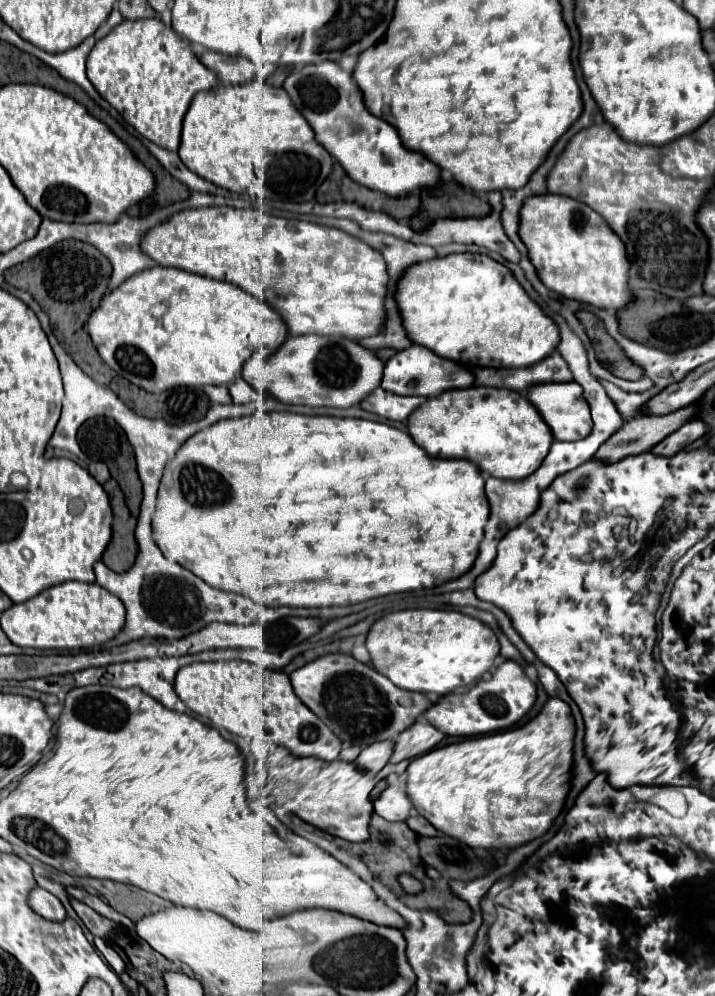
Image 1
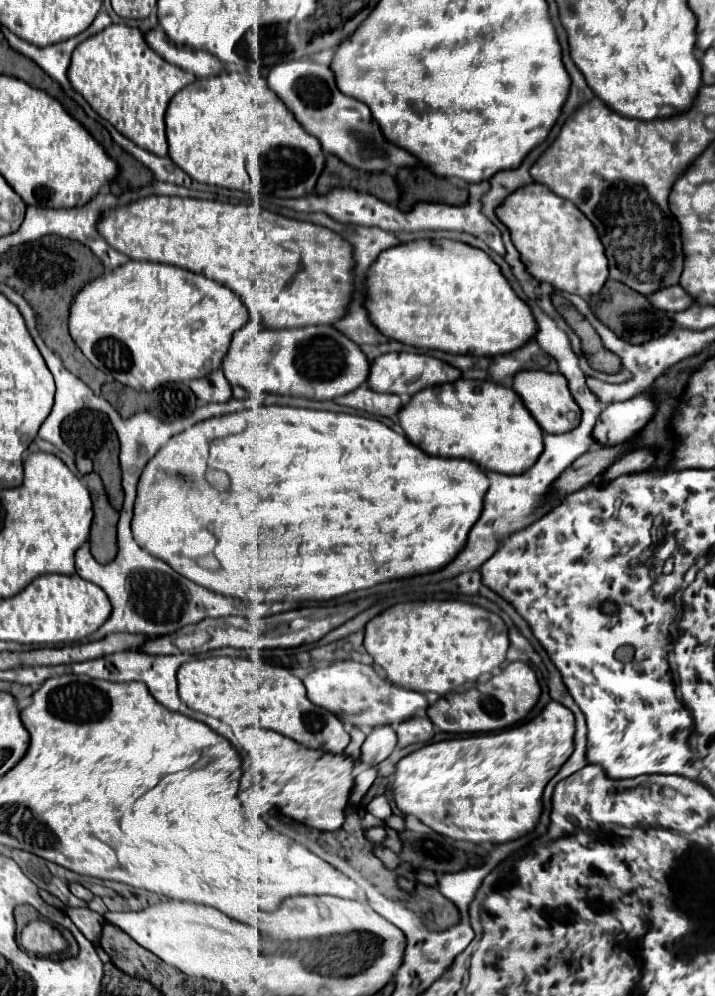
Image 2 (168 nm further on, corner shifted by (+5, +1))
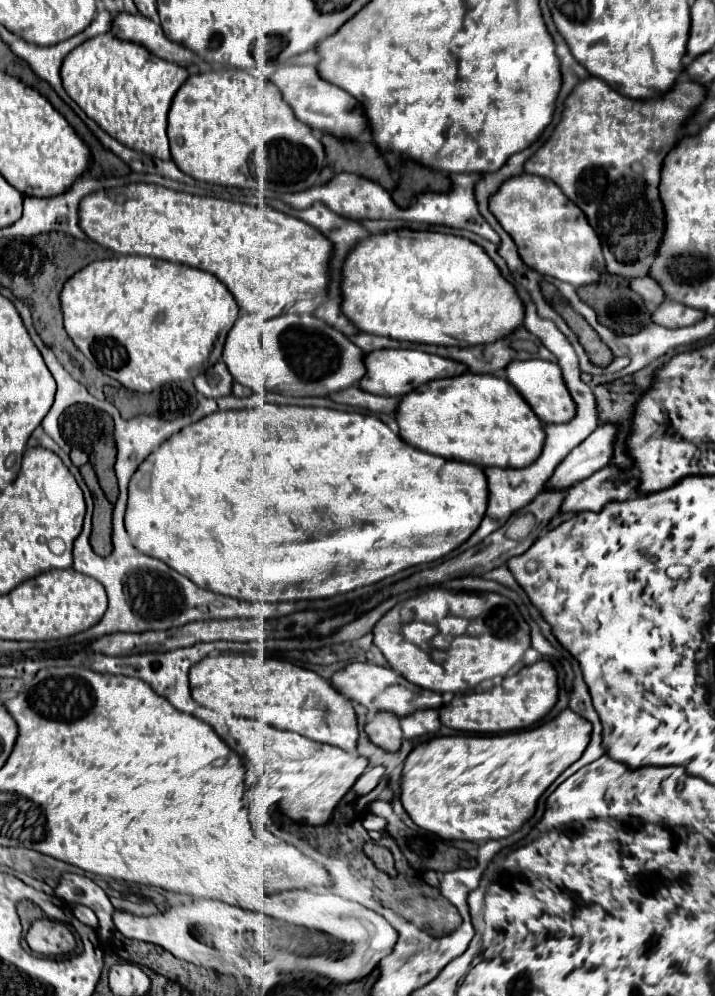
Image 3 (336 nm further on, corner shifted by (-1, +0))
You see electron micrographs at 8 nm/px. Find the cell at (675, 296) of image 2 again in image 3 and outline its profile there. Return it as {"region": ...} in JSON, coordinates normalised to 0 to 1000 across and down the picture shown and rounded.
{"region":[[[894,279],[894,283],[883,283],[883,289],[885,289],[902,303],[910,303],[910,305],[916,305],[916,307],[924,307],[924,305],[933,301],[924,285],[916,283],[913,279]]]}

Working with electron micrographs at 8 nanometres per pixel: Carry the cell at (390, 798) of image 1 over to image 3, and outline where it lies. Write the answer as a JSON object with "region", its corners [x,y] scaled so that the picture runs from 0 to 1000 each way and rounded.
{"region":[[[522,805],[516,809],[516,815],[524,817],[524,819],[533,819],[533,821],[547,821],[550,819],[550,813],[547,813],[544,805]]]}

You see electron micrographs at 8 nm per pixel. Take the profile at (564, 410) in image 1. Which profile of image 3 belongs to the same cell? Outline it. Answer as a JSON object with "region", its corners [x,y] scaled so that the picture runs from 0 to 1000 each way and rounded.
{"region":[[[734,361],[734,363],[715,363],[709,369],[709,382],[726,392],[726,396],[737,402],[745,414],[754,418],[759,426],[790,426],[804,420],[804,404],[787,384],[785,371],[779,365],[759,363],[759,361]]]}

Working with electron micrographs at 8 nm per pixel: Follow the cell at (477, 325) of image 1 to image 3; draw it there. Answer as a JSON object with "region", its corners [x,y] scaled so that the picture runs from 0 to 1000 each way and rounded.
{"region":[[[547,231],[505,241],[480,265],[480,315],[505,331],[561,343],[589,343],[608,347],[673,347],[709,339],[731,325],[731,301],[723,297],[681,253],[642,237],[583,231]]]}

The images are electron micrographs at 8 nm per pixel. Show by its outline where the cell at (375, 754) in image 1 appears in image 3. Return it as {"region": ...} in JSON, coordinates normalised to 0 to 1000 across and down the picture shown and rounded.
{"region":[[[524,715],[522,721],[510,729],[510,735],[524,749],[541,755],[555,755],[561,751],[564,733],[558,729],[558,721],[552,721],[550,717]]]}

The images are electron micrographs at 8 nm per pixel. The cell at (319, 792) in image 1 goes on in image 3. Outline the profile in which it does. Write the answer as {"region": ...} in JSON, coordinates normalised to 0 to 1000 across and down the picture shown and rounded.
{"region":[[[320,721],[317,729],[334,745],[343,763],[362,779],[362,791],[387,795],[387,811],[407,823],[424,823],[435,829],[452,829],[463,823],[474,803],[488,795],[513,771],[513,761],[494,759],[469,749],[435,745],[413,735],[387,733],[362,723]]]}

